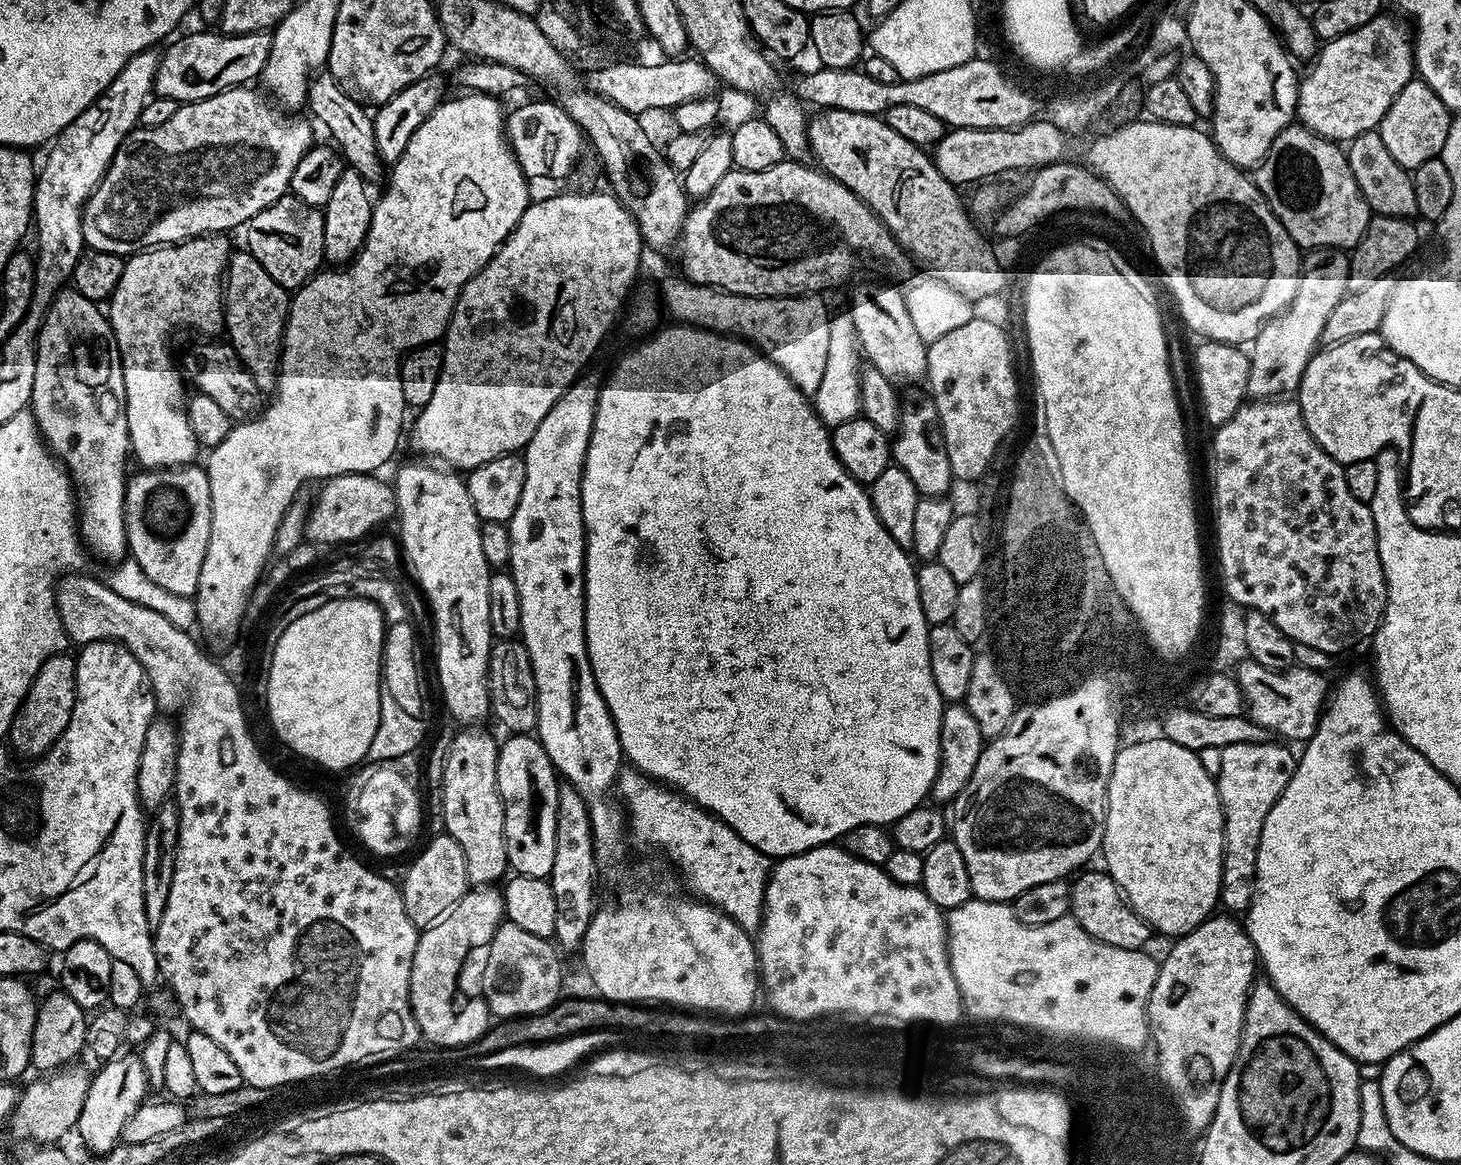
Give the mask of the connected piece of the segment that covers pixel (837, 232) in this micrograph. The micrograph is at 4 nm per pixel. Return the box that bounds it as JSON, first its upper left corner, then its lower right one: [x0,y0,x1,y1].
[678,158,913,296]

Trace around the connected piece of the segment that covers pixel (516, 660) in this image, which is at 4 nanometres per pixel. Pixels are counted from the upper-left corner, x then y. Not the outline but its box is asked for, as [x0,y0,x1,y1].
[488,639,538,734]

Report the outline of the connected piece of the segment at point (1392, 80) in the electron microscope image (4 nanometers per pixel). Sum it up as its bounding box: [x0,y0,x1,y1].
[1295,16,1416,142]

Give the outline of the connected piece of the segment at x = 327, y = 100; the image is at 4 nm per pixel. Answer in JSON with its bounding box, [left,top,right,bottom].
[306,70,386,186]

